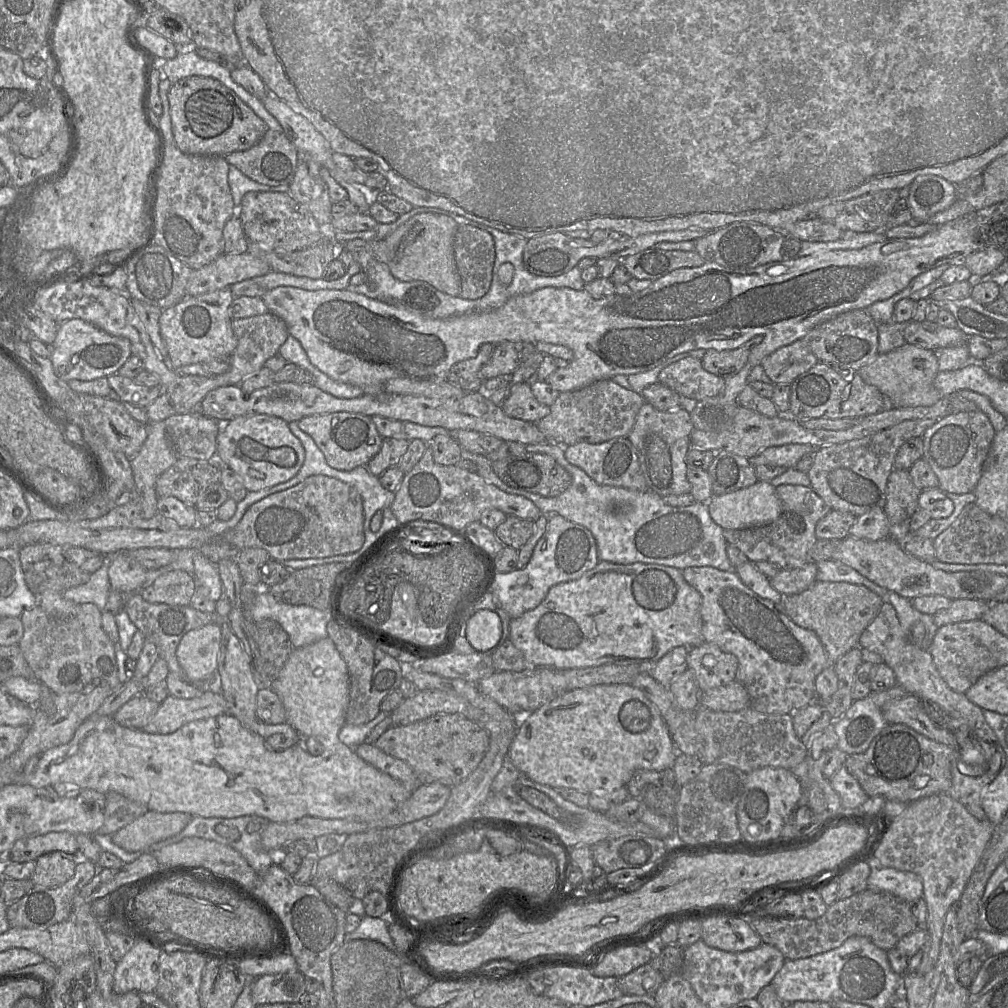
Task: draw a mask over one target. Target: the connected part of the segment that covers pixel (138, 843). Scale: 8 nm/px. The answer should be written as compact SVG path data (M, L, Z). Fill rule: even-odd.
M148 811L115 832L112 841L128 852L138 852L150 845L180 833L191 821L186 813L159 813Z

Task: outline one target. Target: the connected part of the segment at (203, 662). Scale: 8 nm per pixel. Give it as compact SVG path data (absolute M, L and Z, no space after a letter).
M213 621L201 628L190 630L182 637L176 656L188 682L203 680L216 671L220 638L220 624Z

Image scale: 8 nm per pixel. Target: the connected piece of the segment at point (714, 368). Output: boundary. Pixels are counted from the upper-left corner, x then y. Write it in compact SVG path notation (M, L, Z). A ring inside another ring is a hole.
M755 336L734 350L706 350L701 358L703 368L726 380L737 374L747 363L752 350L763 341L763 336Z

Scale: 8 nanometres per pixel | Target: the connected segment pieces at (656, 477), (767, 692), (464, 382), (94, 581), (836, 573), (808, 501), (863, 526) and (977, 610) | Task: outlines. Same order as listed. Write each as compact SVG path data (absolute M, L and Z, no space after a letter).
M644 403L637 414L633 429L627 438L635 449L648 489L660 497L691 492L691 484L687 479L686 455L691 448L693 429L690 413L683 408L662 412Z
M688 567L682 570L682 575L686 582L696 589L701 595L701 620L702 620L702 635L705 642L717 645L723 652L733 654L738 660L738 669L736 673L736 681L746 689L750 705L753 710L763 714L793 714L796 711L803 709L811 703L817 701L815 679L827 667L833 665L829 660L817 635L808 629L804 629L796 625L783 611L781 604L774 604L768 599L761 598L750 590L740 580L734 570L721 571L713 567Z
M493 343L481 345L476 357L454 364L450 368L446 380L465 393L482 393L483 381L479 378L479 371L490 360L494 349L495 344Z
M105 563L97 571L90 574L88 582L66 590L63 593L63 596L65 599L73 601L79 605L93 603L103 611L105 610L110 590L108 565Z
M835 559L822 560L816 563L816 580L820 582L848 582L863 585L879 595L883 602L889 602L888 590L870 581L855 569Z
M783 484L775 488L781 502L781 513L772 523L749 529L725 529L727 545L743 552L749 562L767 561L781 570L800 568L810 561L810 551L817 542L815 527L831 508L815 493L811 486Z
M875 508L858 516L849 529L849 535L870 541L878 541L890 537L890 524L883 509Z
M978 599L951 600L950 606L933 614L937 628L958 622L977 620L988 610L991 603Z

